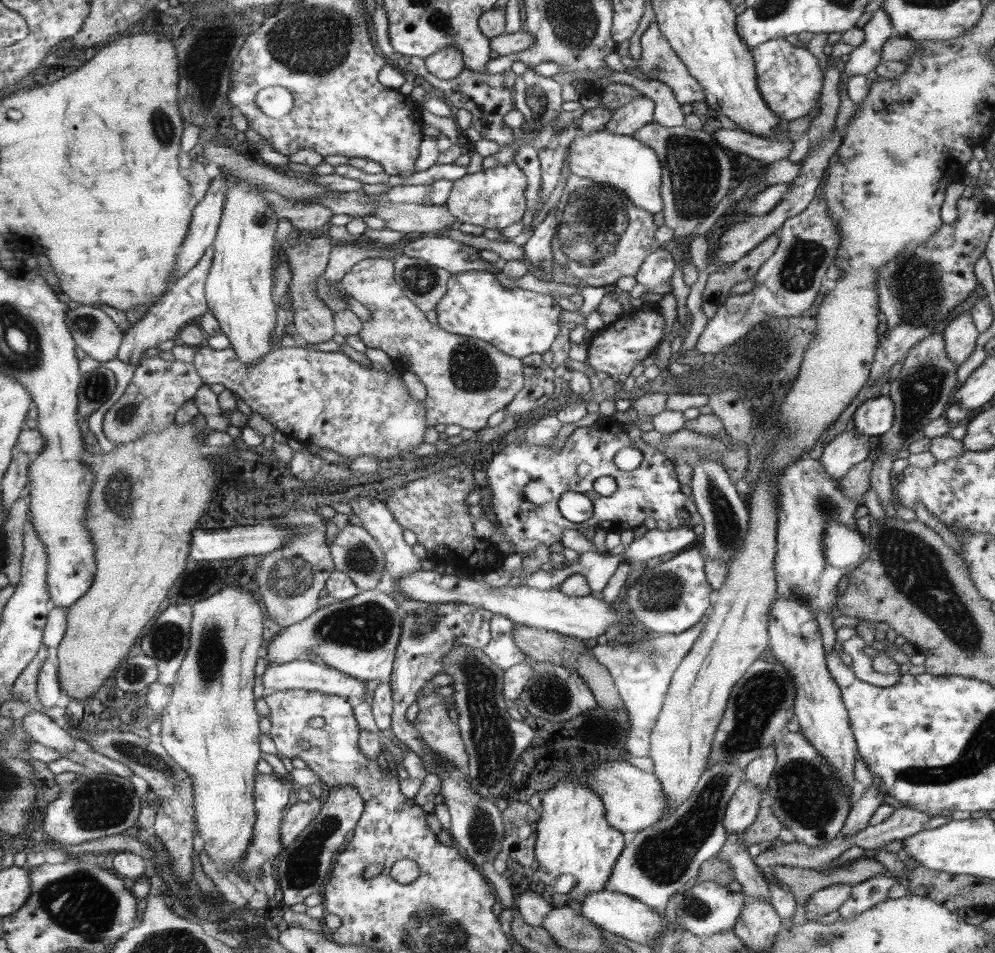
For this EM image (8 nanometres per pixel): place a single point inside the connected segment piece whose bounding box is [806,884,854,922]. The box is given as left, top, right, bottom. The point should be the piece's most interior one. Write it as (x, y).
(824, 901)

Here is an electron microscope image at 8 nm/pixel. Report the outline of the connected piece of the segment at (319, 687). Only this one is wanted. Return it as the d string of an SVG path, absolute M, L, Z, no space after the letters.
M305 658L298 659L284 664L268 665L262 674L262 684L267 691L276 690L316 690L324 693L340 695L355 701L364 701L366 696L366 682L358 680L346 673L340 672L332 667L325 666L315 660Z

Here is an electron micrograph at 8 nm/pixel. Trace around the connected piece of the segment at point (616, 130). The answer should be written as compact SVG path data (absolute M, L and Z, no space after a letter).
M640 93L626 105L614 110L605 129L614 134L634 136L640 128L653 121L654 110L654 101Z

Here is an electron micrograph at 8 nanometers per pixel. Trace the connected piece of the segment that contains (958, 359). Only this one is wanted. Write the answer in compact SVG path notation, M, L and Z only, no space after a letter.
M970 312L961 313L944 328L944 349L948 359L960 367L964 361L970 359L972 351L976 349L979 335Z

